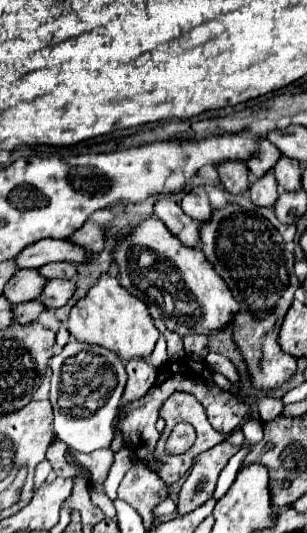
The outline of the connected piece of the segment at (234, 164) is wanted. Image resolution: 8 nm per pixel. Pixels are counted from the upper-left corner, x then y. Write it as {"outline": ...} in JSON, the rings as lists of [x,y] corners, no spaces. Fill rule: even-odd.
{"outline":[[[227,161],[227,163],[219,165],[217,171],[219,171],[223,187],[233,195],[245,193],[251,185],[249,183],[249,169],[245,167],[243,161]]]}

